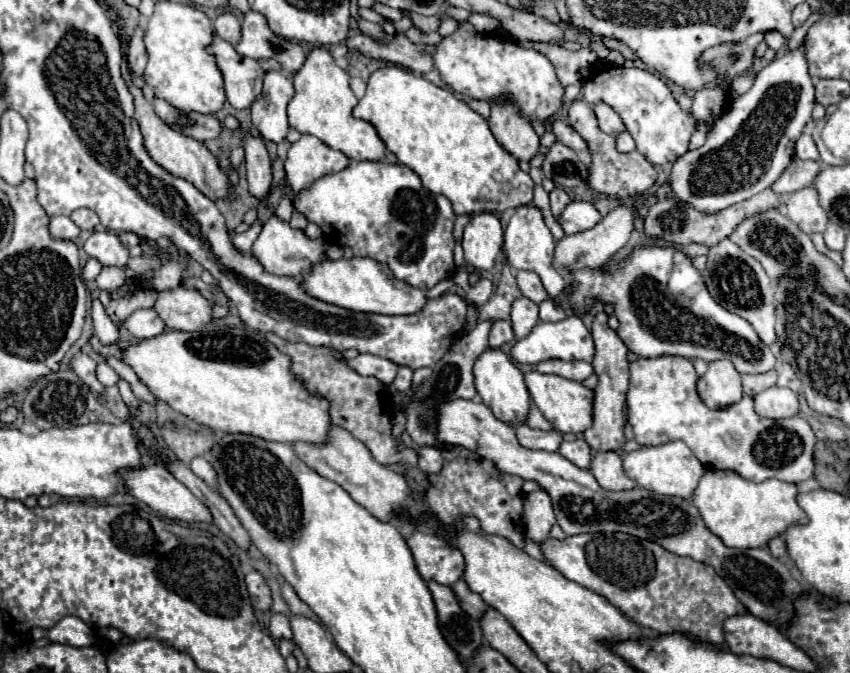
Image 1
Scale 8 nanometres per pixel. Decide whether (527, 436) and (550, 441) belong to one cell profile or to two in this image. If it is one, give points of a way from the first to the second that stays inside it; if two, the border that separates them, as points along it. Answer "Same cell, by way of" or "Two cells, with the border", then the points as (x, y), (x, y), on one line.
Same cell, by way of (539, 442)

